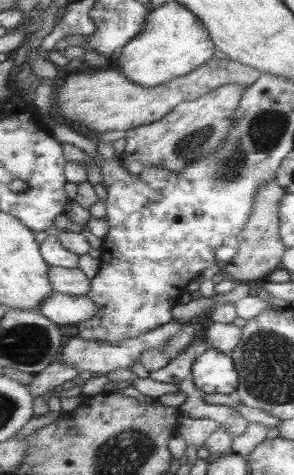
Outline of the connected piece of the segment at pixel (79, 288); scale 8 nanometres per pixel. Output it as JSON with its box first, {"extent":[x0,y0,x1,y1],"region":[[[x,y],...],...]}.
{"extent":[47,267,90,296],"region":[[[48,267],[47,278],[53,291],[69,295],[81,296],[87,294],[90,279],[78,269],[73,268]]]}

